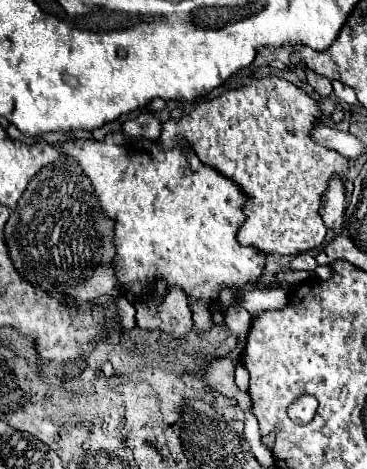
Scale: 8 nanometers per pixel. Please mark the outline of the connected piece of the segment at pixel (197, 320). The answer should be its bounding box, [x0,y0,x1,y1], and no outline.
[190,302,212,332]

